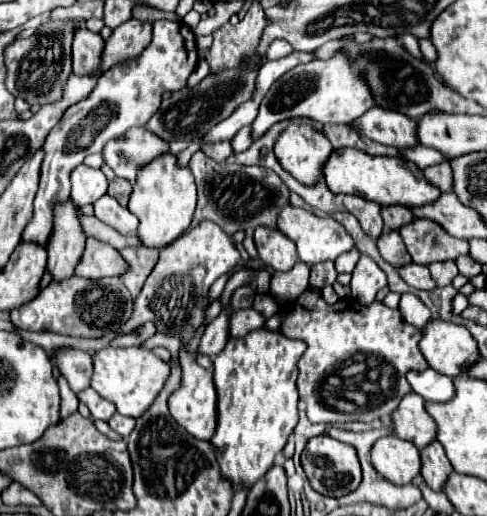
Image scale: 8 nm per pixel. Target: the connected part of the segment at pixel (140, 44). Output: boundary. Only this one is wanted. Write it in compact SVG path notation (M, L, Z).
M128 19L118 25L112 37L104 45L104 65L102 73L120 59L136 57L152 41L152 23L140 19Z

